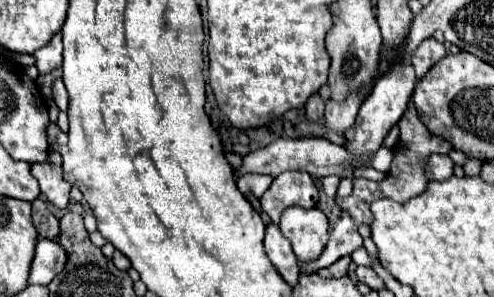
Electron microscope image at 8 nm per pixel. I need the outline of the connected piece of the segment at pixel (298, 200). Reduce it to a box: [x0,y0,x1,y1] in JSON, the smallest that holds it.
[261,172,319,224]

